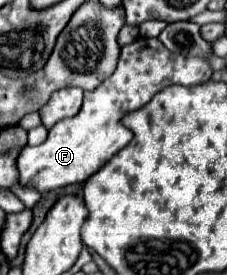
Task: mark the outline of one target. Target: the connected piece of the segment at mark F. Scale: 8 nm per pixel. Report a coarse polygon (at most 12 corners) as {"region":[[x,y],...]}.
{"region":[[159,39],[121,49],[81,111],[23,147],[21,183],[85,181],[133,139],[123,113],[211,79]]}

